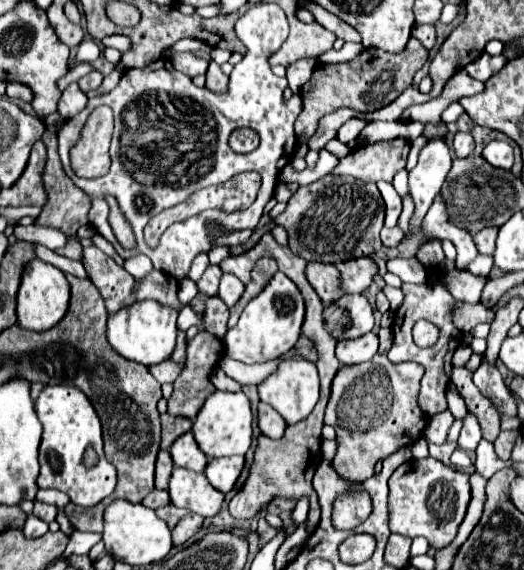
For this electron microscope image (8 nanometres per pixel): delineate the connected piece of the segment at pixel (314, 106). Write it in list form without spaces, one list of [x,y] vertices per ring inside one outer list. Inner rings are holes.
[[[411,37],[407,47],[397,55],[377,51],[377,49],[365,49],[353,61],[317,65],[309,83],[305,83],[305,87],[301,87],[299,93],[303,99],[303,111],[295,121],[295,133],[299,143],[307,143],[307,139],[313,137],[319,119],[339,107],[351,107],[355,111],[365,113],[389,105],[407,87],[411,87],[413,75],[427,63],[427,59],[429,53],[425,51],[425,47],[421,47],[421,43],[417,43],[417,39]]]

